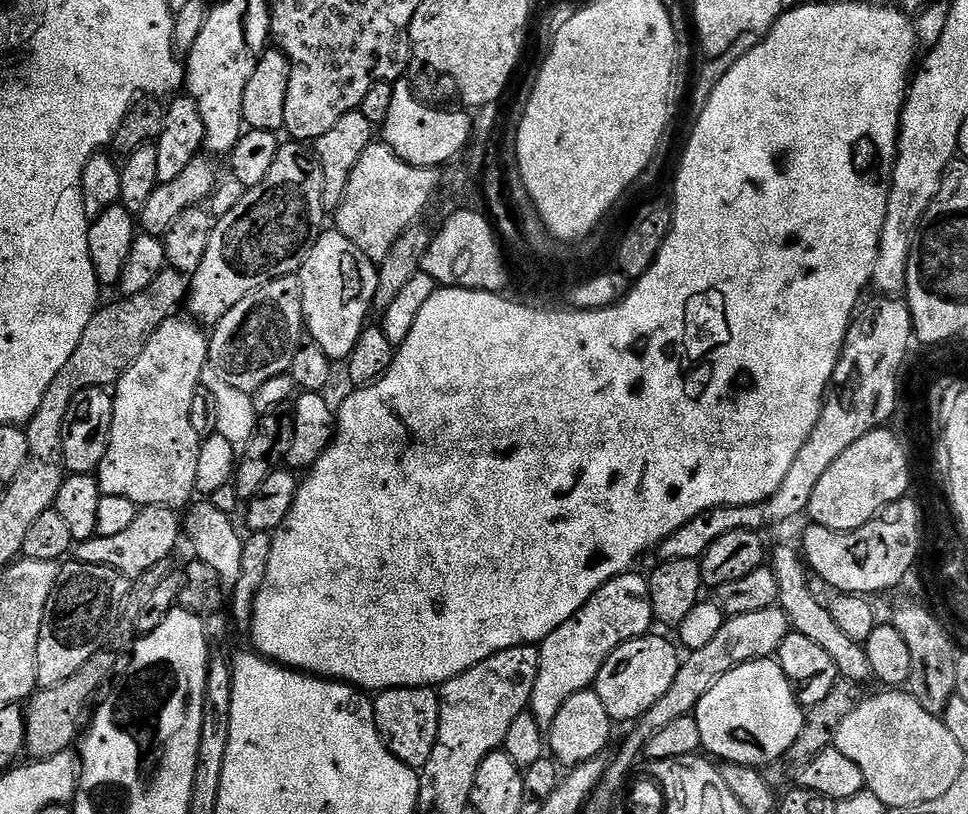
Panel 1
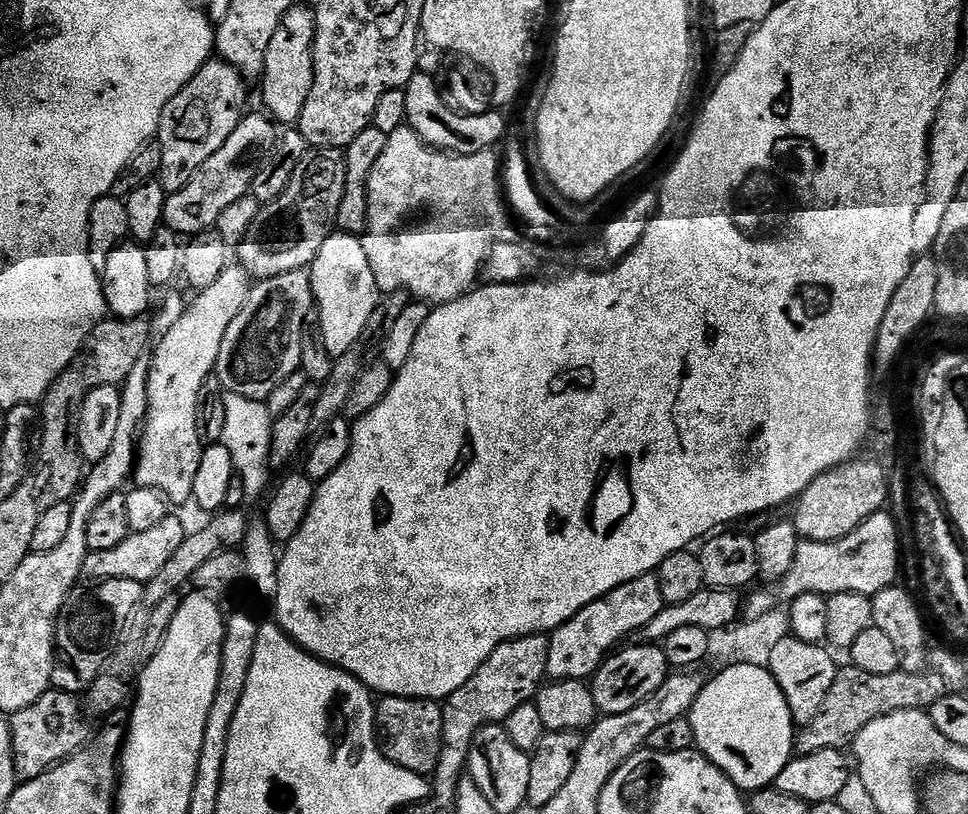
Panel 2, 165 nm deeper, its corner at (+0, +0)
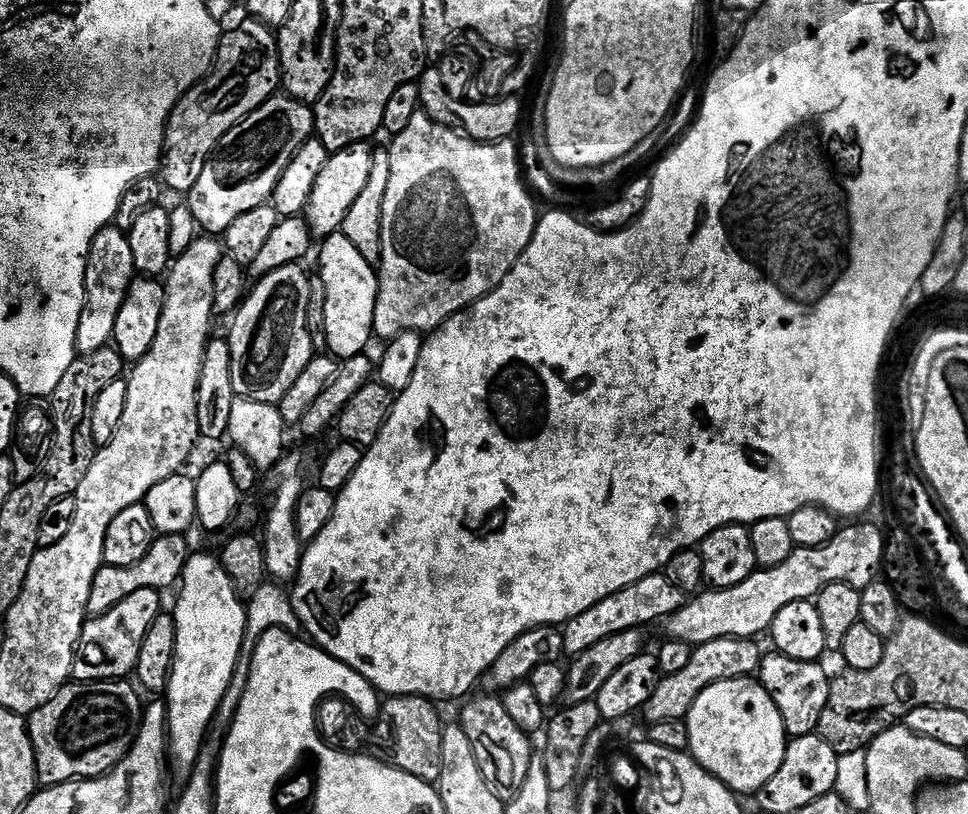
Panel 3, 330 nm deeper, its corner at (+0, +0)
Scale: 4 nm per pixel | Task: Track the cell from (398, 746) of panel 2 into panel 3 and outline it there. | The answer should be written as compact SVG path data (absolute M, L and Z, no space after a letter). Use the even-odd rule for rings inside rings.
M389 696L381 703L380 719L374 729L376 744L391 764L431 785L444 772L444 728L436 708L426 696Z

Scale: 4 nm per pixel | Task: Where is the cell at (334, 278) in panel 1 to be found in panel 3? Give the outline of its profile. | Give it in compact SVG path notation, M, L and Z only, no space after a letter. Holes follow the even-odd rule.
M343 231L335 232L333 236L323 237L320 248L320 272L318 279L324 284L324 305L326 306L326 342L327 351L335 356L337 361L343 362L361 355L364 348L374 340L372 327L374 326L374 306L380 293L380 277L377 269L362 254L358 254L354 242L346 238Z

